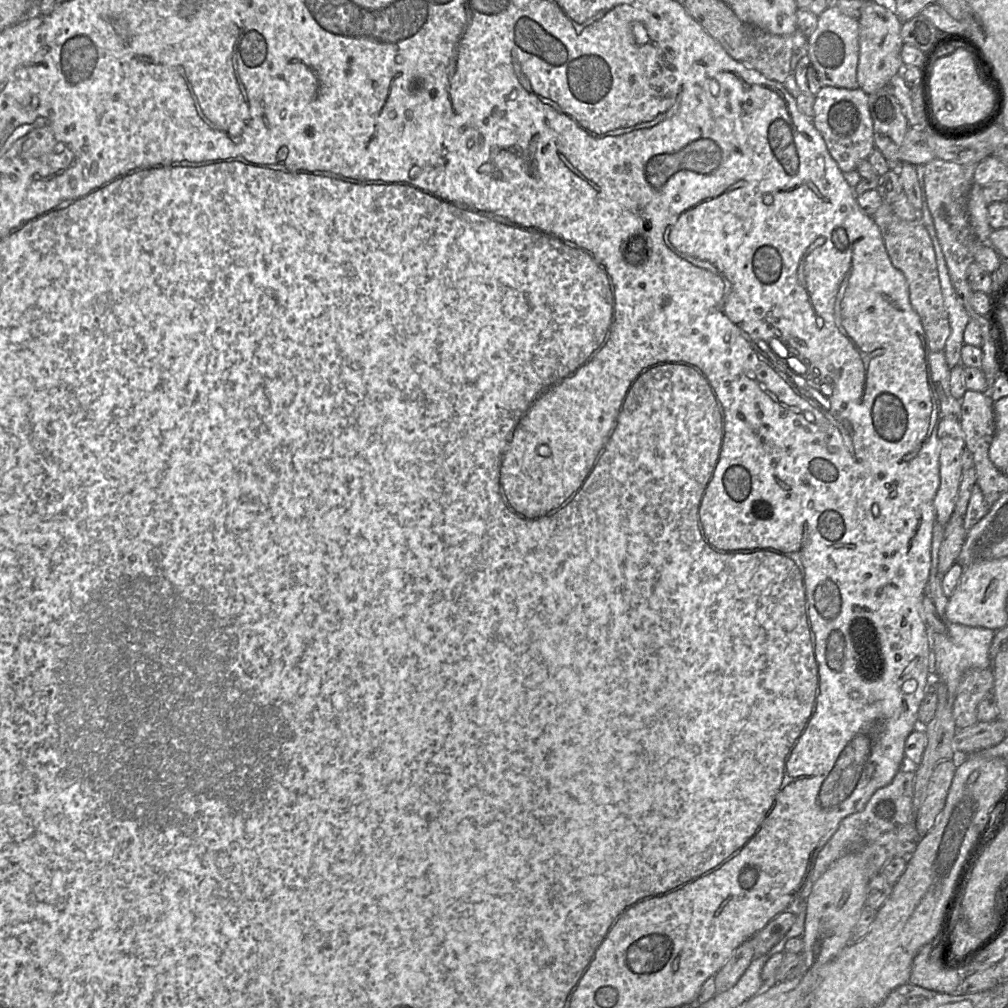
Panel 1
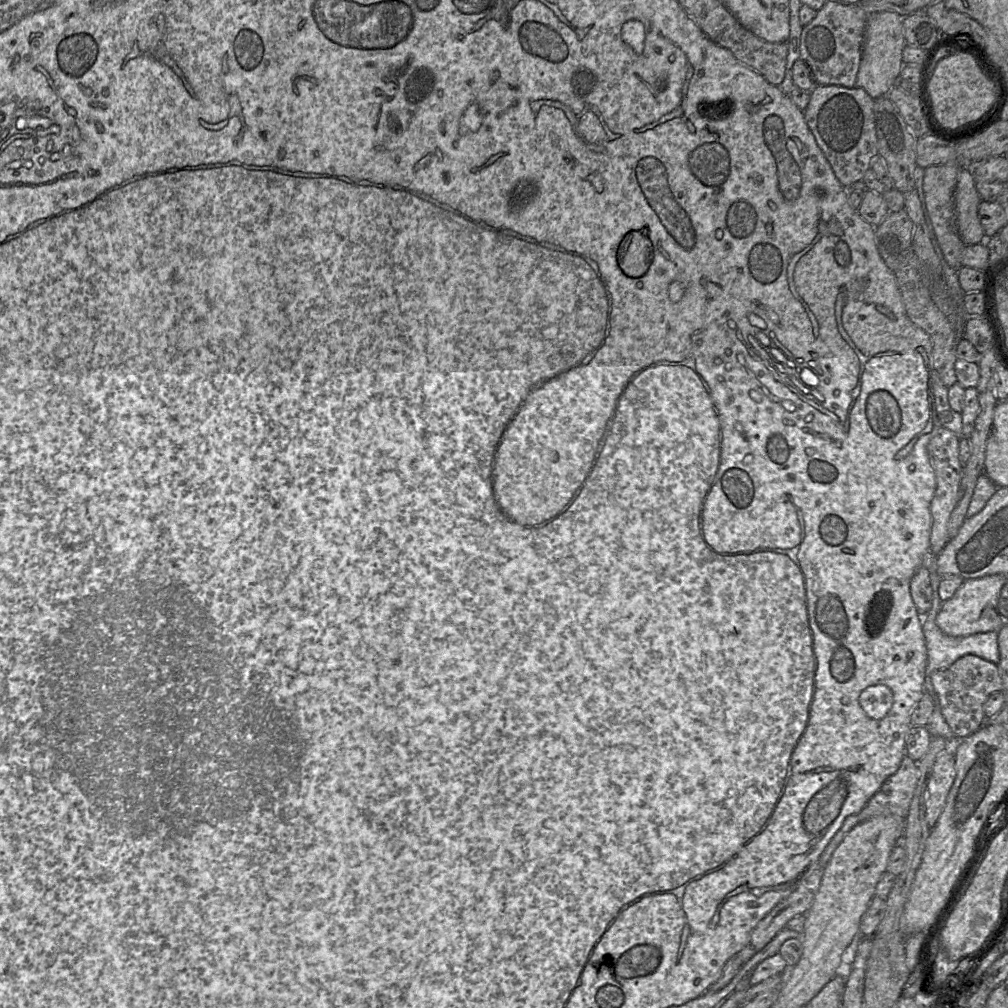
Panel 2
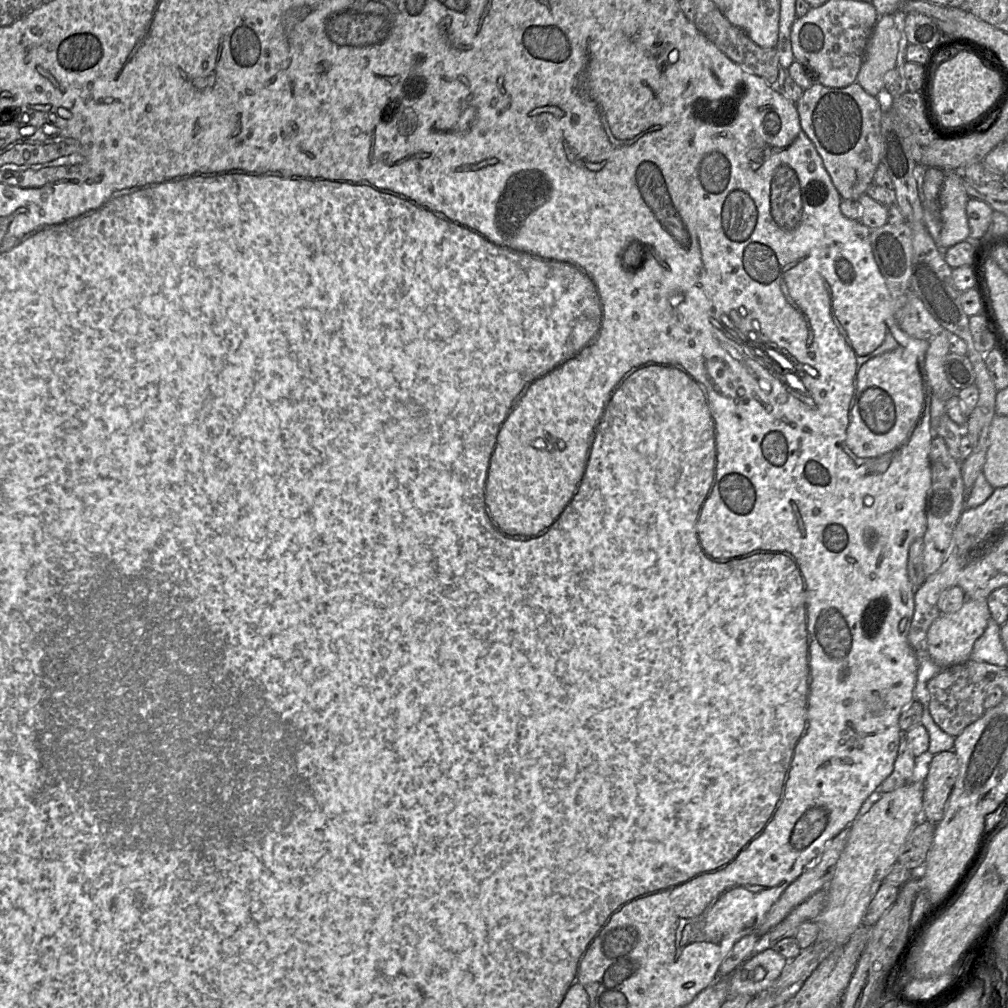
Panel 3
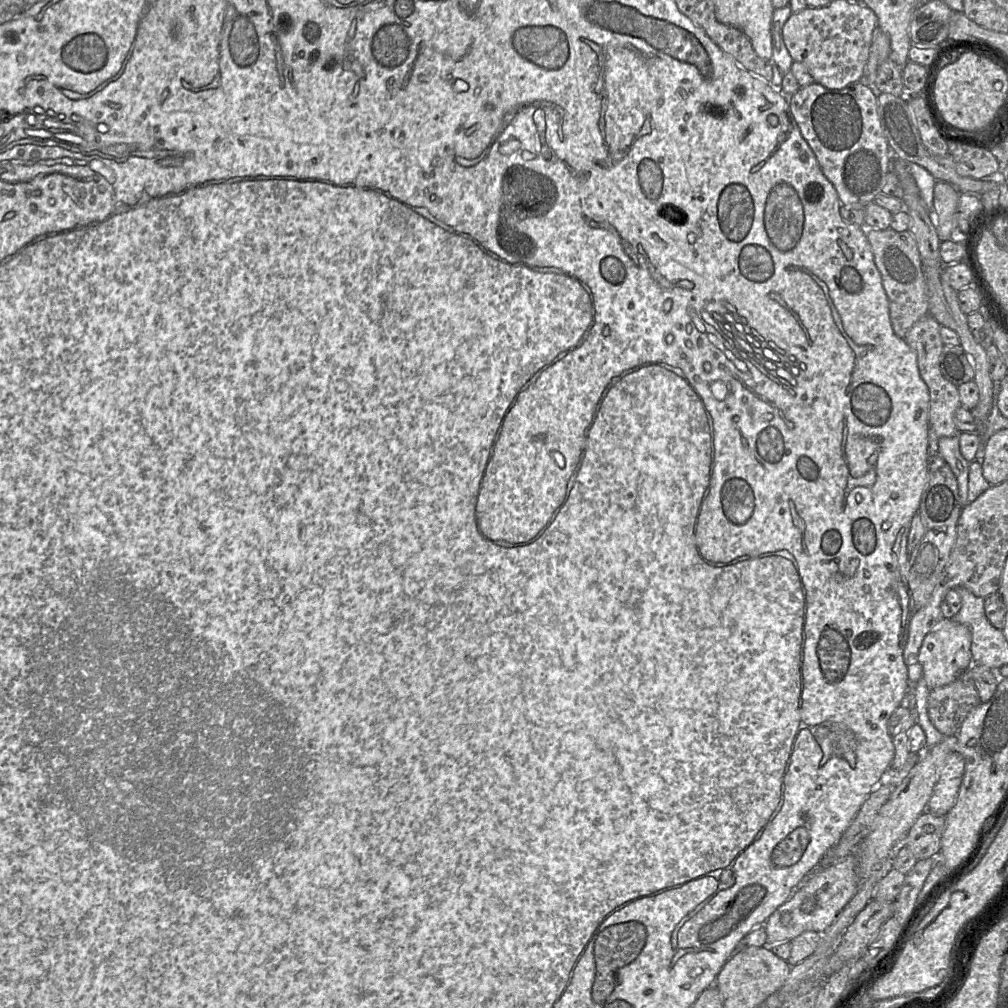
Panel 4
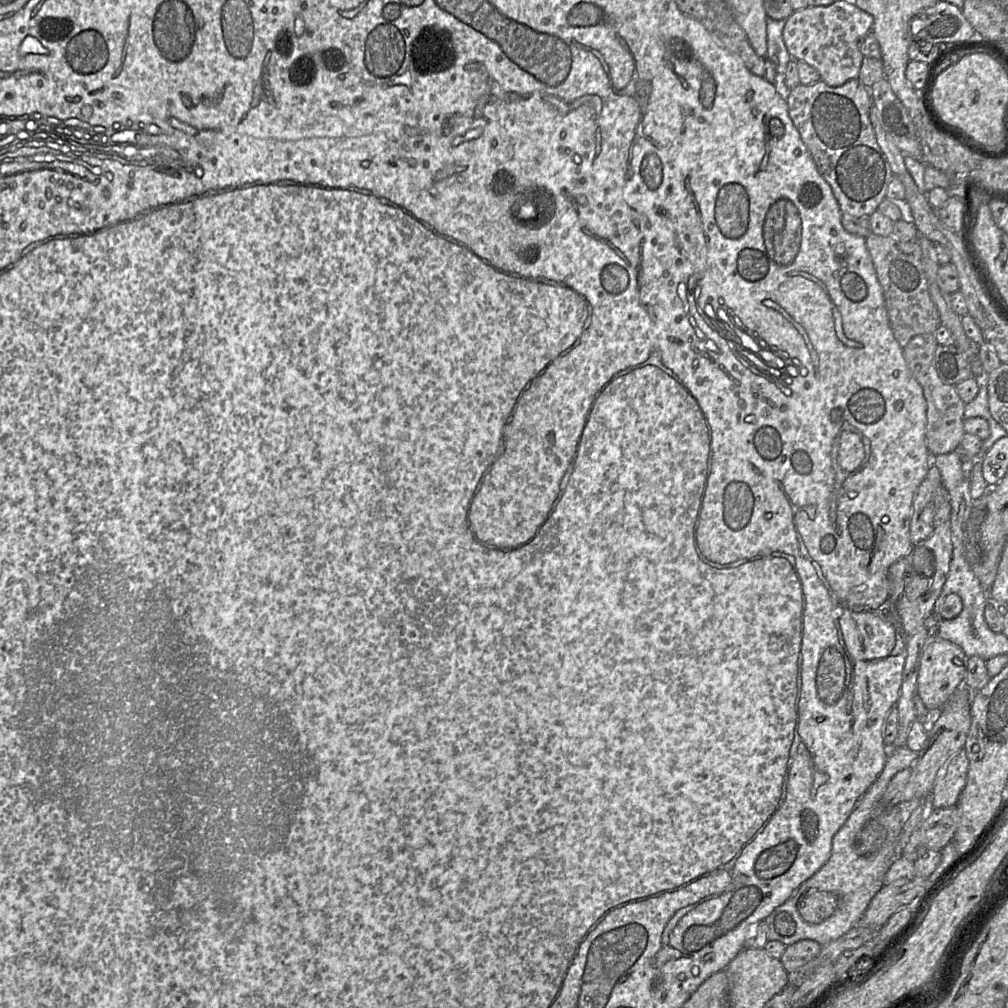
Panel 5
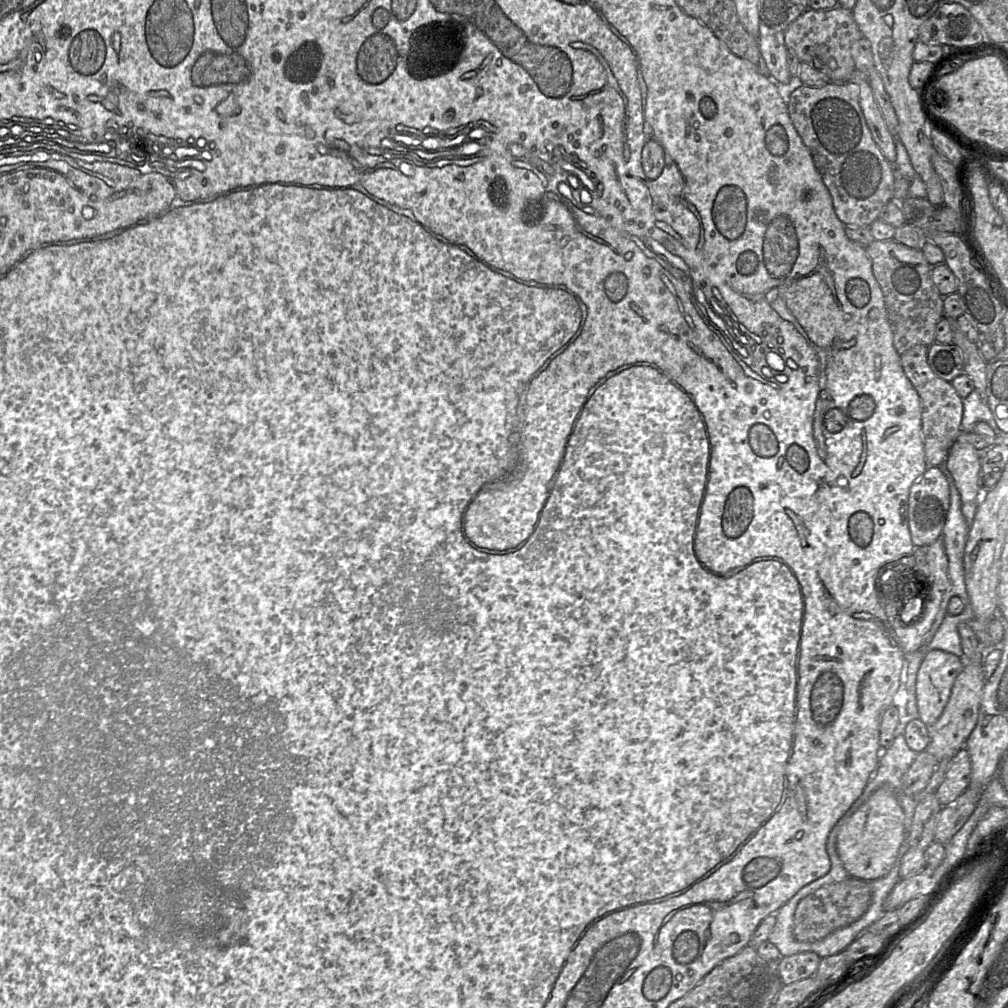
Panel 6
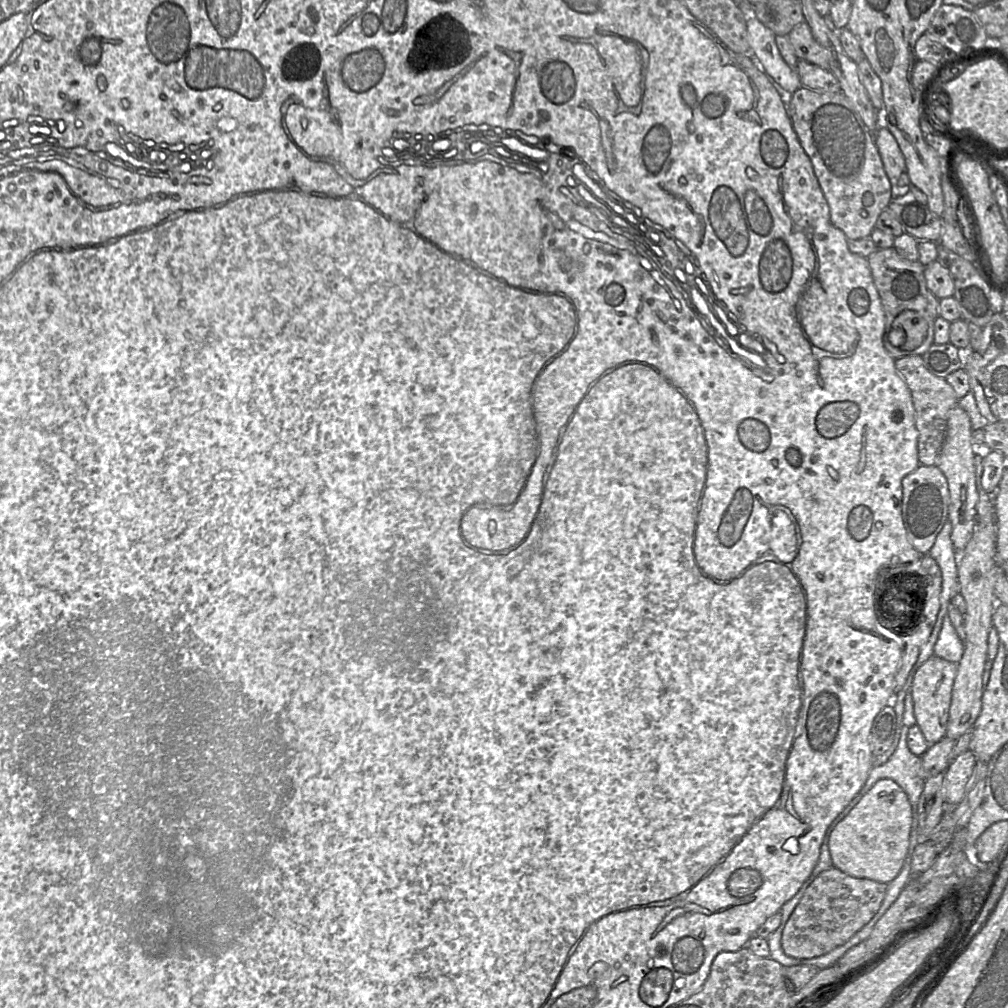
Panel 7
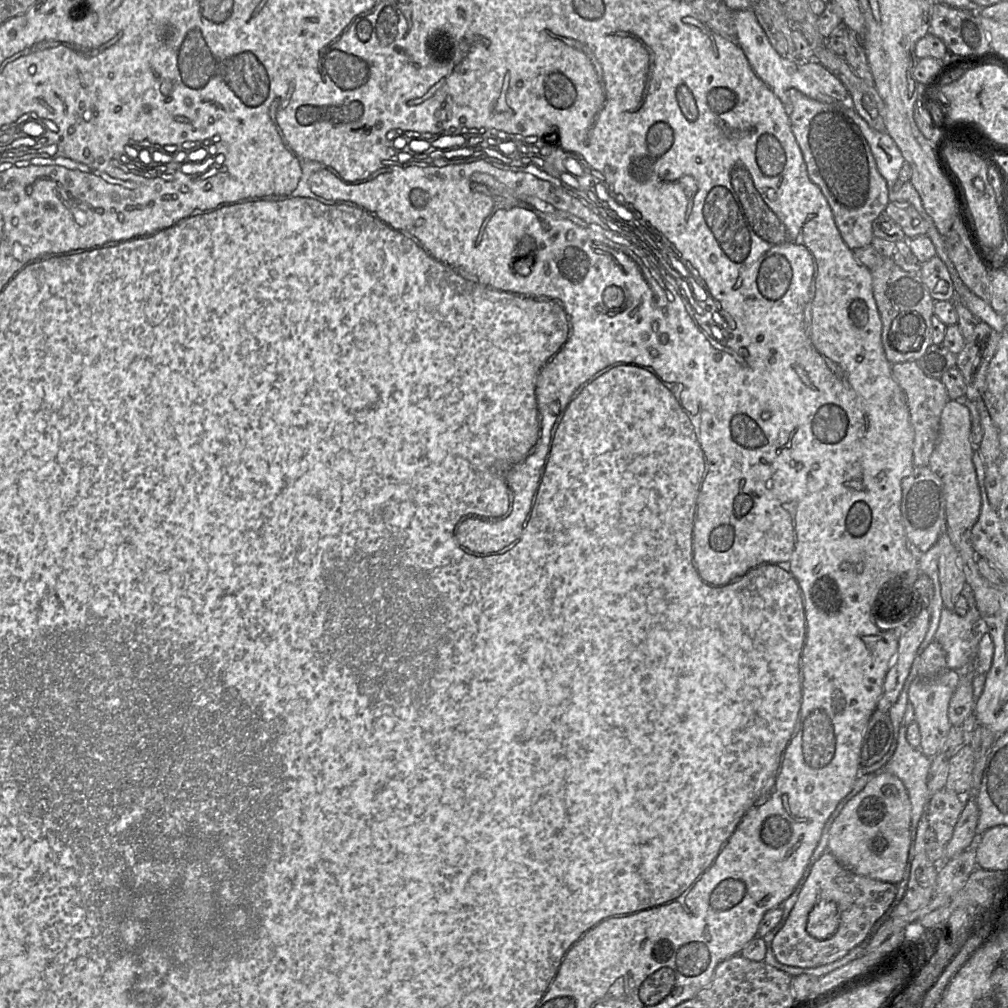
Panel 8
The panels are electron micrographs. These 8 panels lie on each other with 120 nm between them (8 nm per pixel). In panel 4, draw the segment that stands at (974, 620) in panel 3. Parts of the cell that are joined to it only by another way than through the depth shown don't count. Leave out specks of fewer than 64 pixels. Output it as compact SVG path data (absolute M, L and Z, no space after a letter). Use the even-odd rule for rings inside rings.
M943 618L926 635L919 651L919 662L922 665L922 679L930 690L953 682L972 666L971 642L970 629L954 619Z

